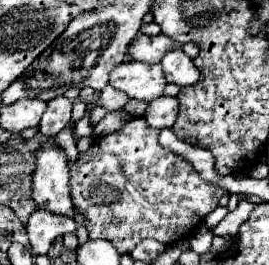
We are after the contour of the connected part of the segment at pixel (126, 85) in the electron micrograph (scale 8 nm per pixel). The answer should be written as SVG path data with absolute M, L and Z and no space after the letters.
M124 61L110 71L110 85L134 99L152 101L162 95L166 79L158 63L150 65L142 61Z

